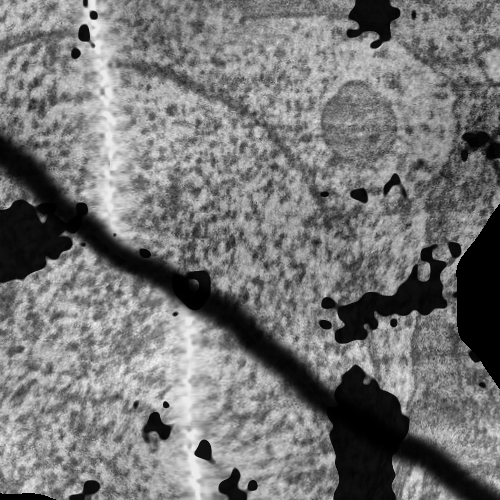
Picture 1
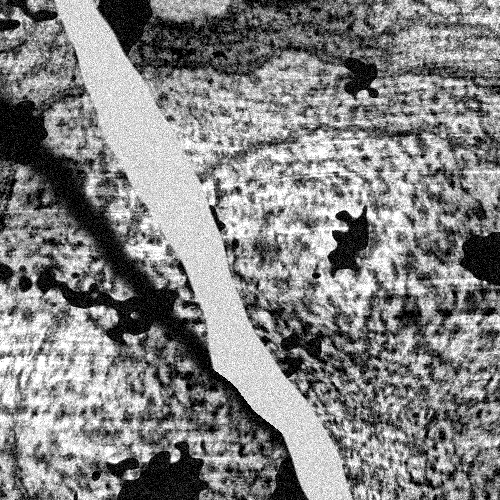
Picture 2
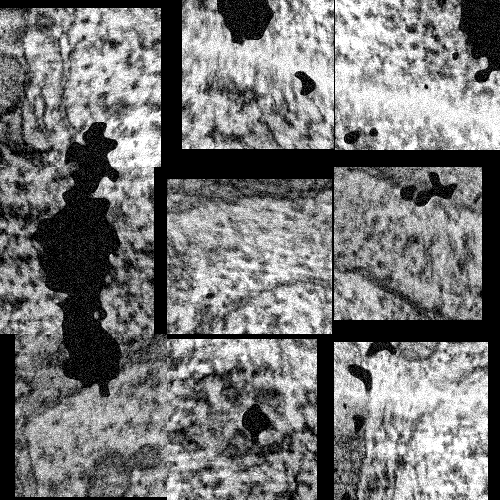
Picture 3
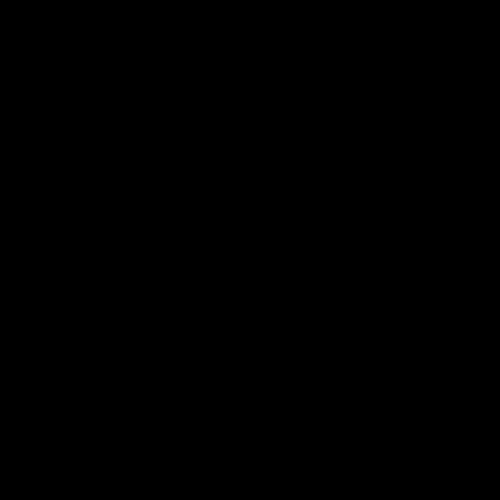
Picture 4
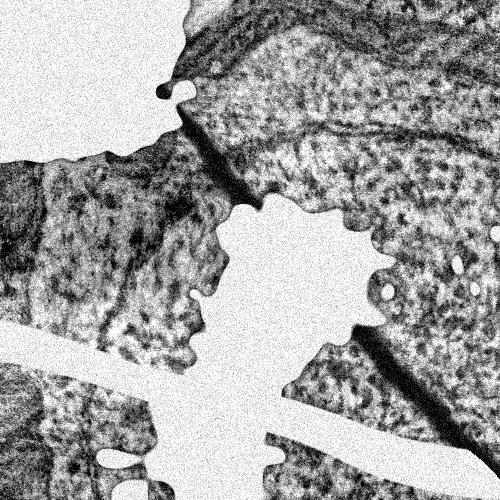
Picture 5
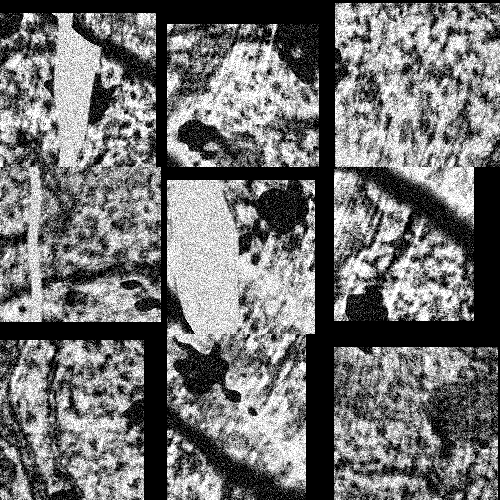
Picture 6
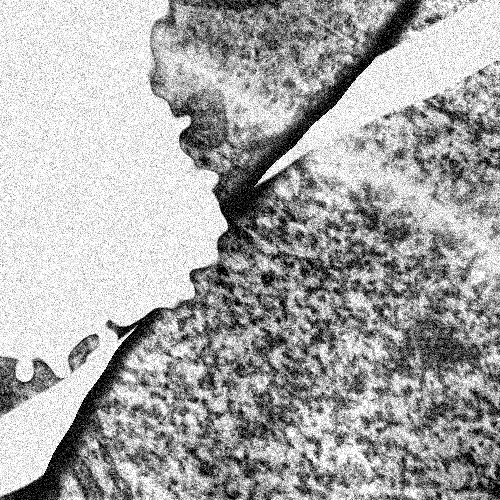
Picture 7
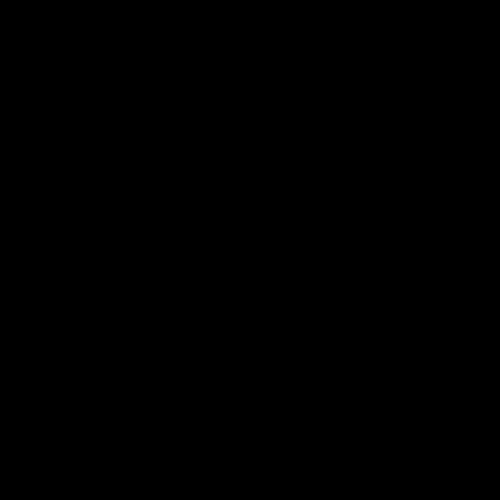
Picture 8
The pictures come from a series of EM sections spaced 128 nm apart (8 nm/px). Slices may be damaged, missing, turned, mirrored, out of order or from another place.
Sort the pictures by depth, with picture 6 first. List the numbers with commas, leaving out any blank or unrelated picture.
6, 7, 3, 1, 5, 2

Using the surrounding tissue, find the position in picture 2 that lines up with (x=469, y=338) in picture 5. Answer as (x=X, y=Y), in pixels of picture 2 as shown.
(x=475, y=341)

